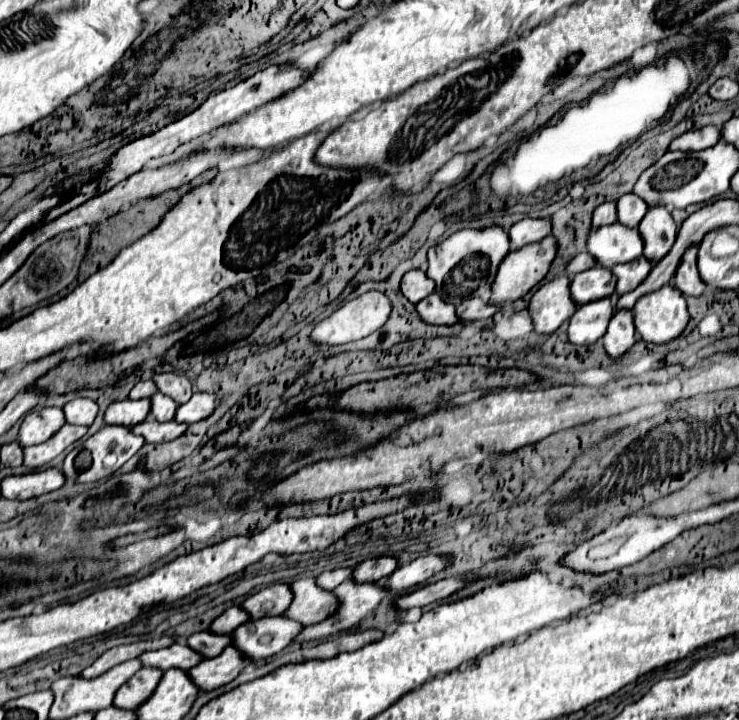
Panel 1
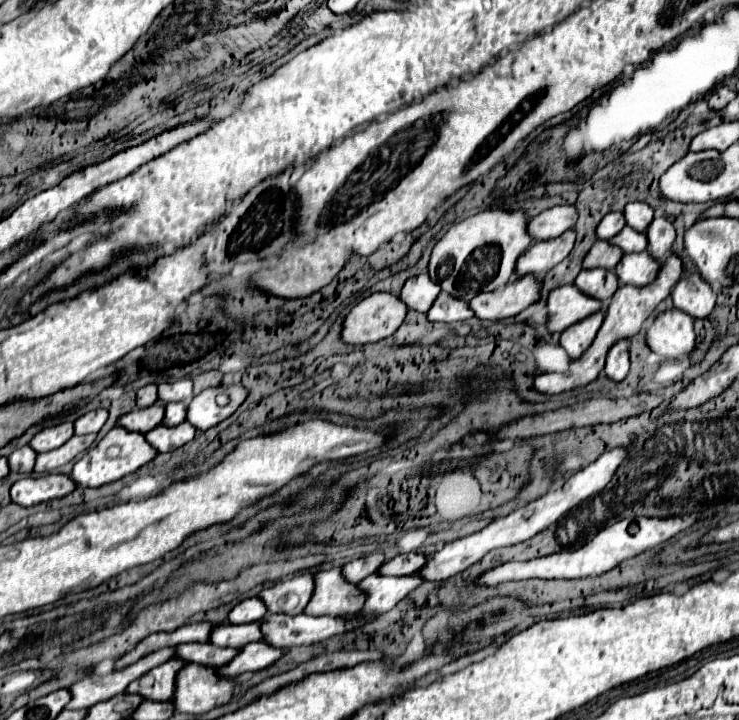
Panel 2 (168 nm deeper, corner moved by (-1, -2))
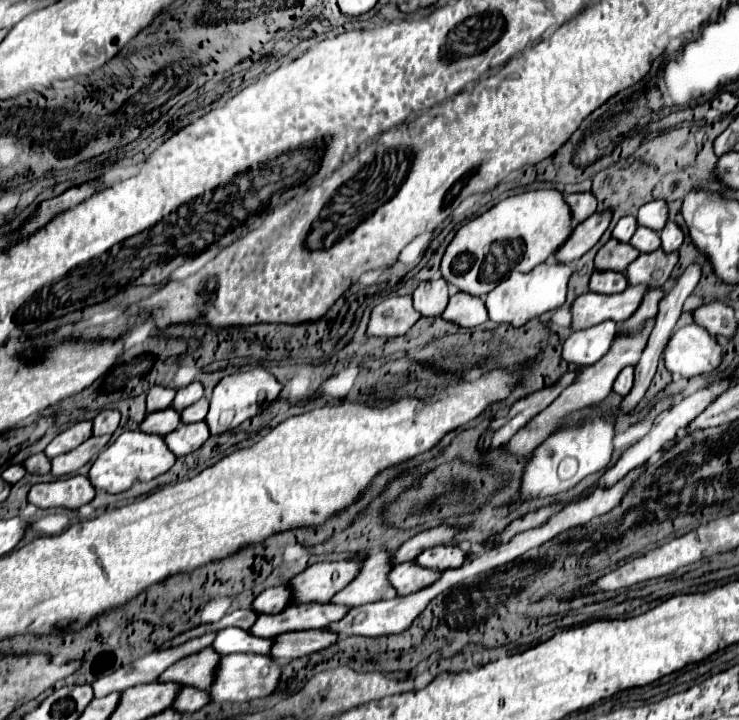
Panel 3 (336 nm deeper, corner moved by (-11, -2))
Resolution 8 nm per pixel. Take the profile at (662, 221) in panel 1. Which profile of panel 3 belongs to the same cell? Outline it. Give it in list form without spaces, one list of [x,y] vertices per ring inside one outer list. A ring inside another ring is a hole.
[[[667,222],[665,228],[659,232],[661,236],[661,248],[665,252],[673,252],[683,244],[683,232],[675,222]]]

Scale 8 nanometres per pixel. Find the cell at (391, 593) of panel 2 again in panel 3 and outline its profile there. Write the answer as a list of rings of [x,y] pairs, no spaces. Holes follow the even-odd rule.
[[[411,560],[411,562],[397,564],[391,570],[389,580],[395,586],[395,590],[397,590],[399,596],[407,596],[407,594],[413,594],[415,590],[421,590],[421,588],[433,584],[439,576],[441,576],[439,570],[421,568],[415,560]]]

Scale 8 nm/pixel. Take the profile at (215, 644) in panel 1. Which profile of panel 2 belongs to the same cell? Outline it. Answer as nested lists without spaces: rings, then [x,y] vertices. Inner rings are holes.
[[[259,622],[241,624],[241,626],[221,624],[221,626],[213,628],[213,632],[209,636],[209,644],[221,646],[221,648],[241,648],[241,646],[245,646],[249,642],[257,642],[257,640],[261,640]]]

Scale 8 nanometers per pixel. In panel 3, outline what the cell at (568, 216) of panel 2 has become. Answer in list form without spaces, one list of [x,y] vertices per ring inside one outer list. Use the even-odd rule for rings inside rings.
[[[579,192],[579,194],[569,194],[565,198],[565,202],[569,204],[571,208],[571,214],[573,214],[573,220],[575,224],[583,222],[585,218],[589,218],[595,210],[597,210],[597,200],[591,192]]]

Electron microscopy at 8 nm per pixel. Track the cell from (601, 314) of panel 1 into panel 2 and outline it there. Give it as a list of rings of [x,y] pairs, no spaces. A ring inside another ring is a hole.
[[[597,310],[597,314],[589,314],[589,318],[583,318],[583,322],[577,322],[573,326],[569,326],[563,334],[561,334],[561,346],[567,350],[569,358],[579,358],[593,342],[597,330],[601,328],[605,314],[603,310]]]

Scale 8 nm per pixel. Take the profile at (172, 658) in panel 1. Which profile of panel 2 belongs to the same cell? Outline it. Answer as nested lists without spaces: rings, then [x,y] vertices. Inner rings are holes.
[[[181,644],[177,646],[175,656],[183,662],[195,662],[209,668],[219,668],[233,660],[237,650],[233,648],[217,648],[213,644]]]

